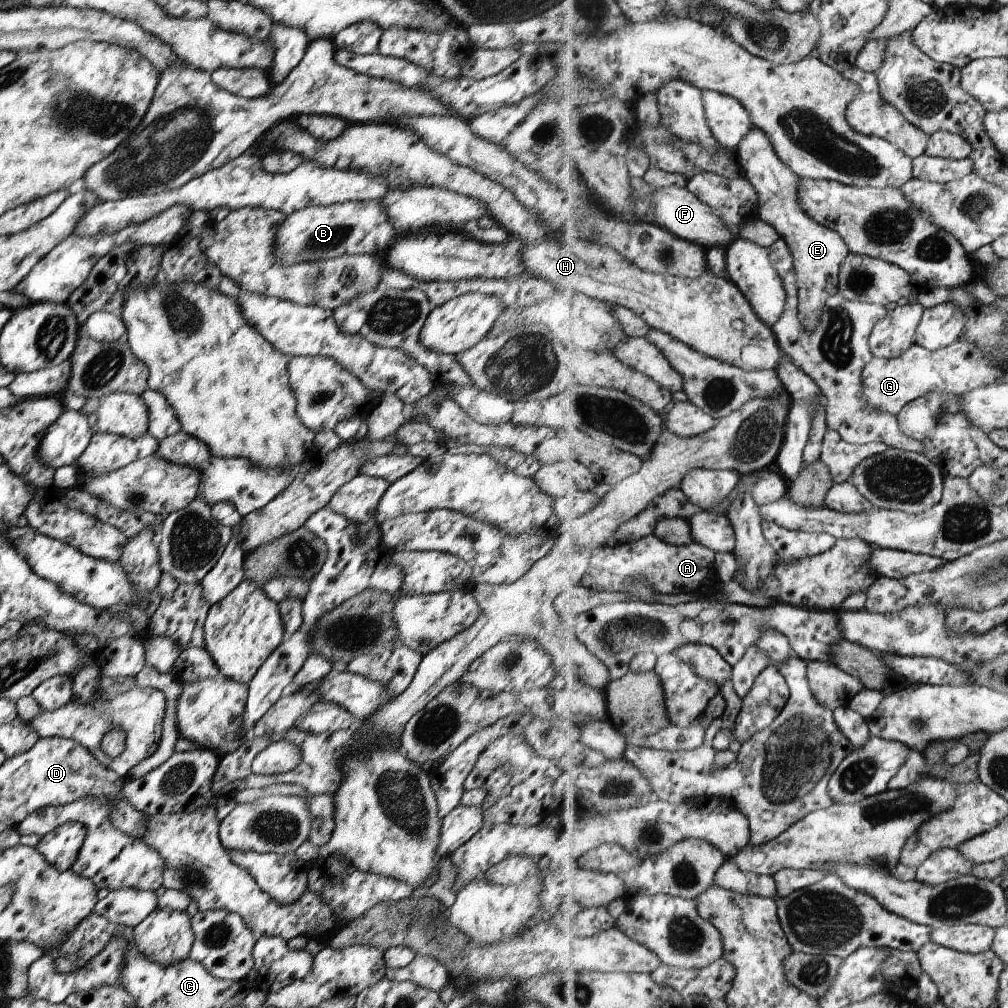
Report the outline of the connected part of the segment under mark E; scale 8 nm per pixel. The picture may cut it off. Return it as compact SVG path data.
M759 127L741 139L737 146L737 157L758 194L759 217L774 226L780 238L784 238L792 250L796 262L799 288L799 310L801 322L812 331L820 323L820 312L828 298L839 293L839 269L850 253L837 231L813 220L804 211L798 197L800 176L787 166L775 150L769 135Z

